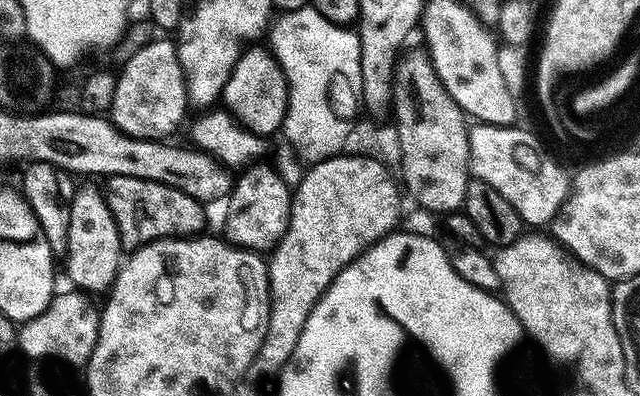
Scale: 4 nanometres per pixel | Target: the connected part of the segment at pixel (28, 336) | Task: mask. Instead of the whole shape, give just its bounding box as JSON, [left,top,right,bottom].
[16,293,100,367]

